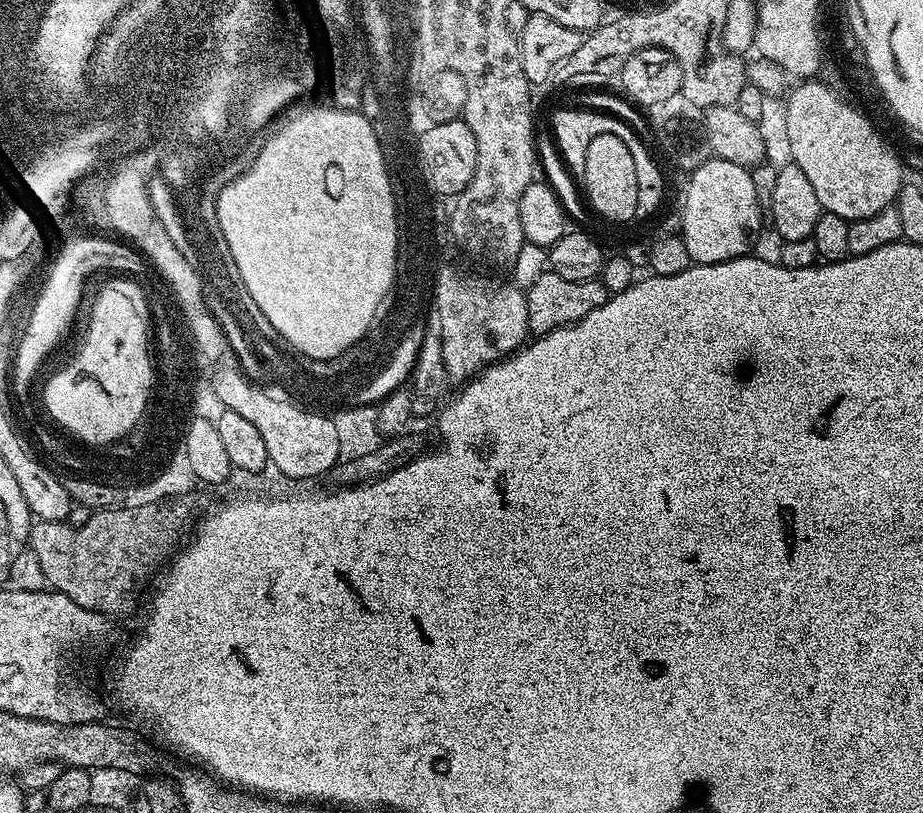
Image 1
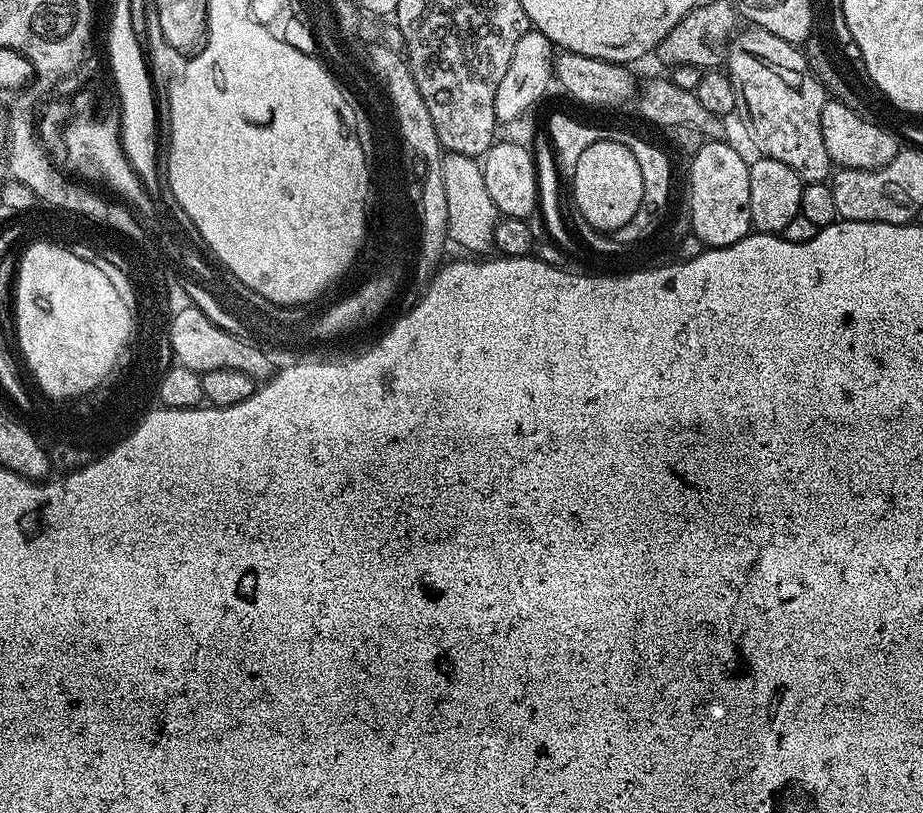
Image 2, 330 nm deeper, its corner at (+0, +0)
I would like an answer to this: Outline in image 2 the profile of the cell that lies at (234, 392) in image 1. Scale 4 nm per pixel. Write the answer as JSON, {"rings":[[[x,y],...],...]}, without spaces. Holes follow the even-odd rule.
{"rings":[[[187,306],[178,314],[170,317],[170,343],[177,350],[182,350],[182,368],[189,368],[198,373],[210,370],[230,370],[237,368],[246,374],[250,374],[257,382],[271,377],[274,367],[270,362],[269,353],[259,343],[244,340],[241,336],[230,334],[222,330],[222,326],[214,326],[202,310]],[[264,376],[264,377],[263,377]]]}

